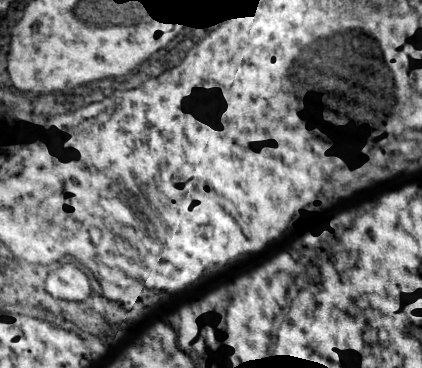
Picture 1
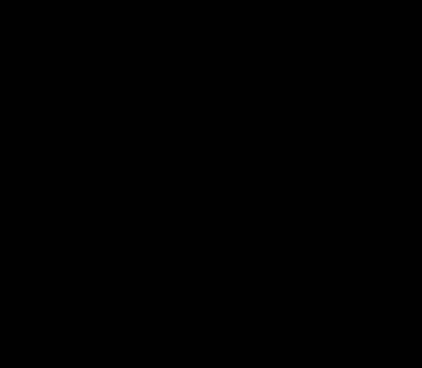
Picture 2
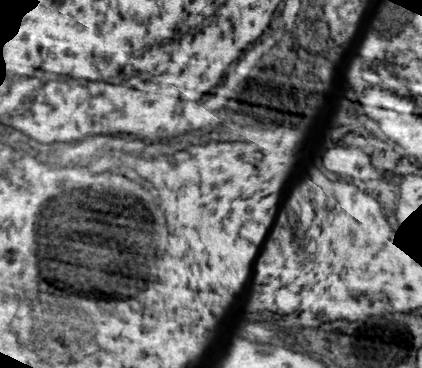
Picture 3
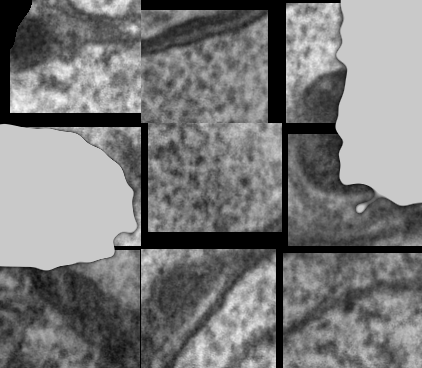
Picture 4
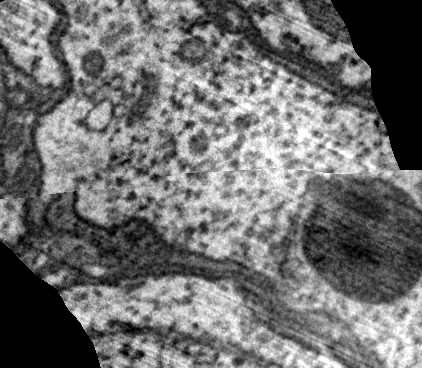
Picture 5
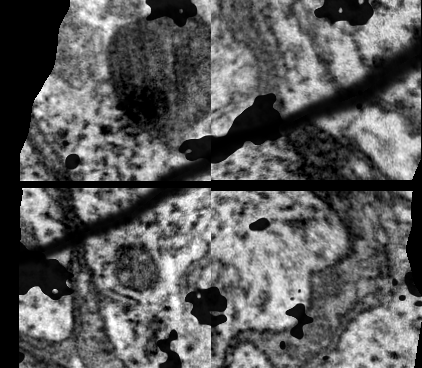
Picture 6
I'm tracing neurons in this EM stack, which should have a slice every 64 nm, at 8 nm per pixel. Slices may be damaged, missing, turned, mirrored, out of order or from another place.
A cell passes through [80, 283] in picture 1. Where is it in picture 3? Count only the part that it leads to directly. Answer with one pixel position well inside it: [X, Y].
[347, 161]

